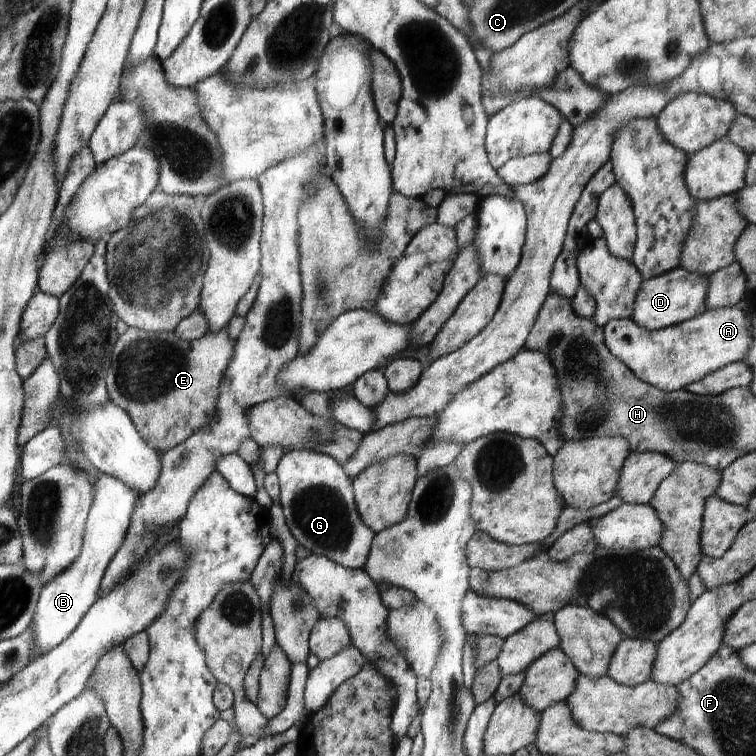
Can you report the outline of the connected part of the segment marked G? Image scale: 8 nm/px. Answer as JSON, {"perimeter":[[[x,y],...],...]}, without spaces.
{"perimeter":[[[290,450],[283,453],[274,472],[279,480],[275,493],[283,508],[286,525],[299,546],[304,546],[312,554],[331,558],[340,566],[362,570],[368,564],[372,540],[376,535],[366,526],[357,510],[353,480],[341,463],[335,458],[330,458],[329,454],[315,450]]]}

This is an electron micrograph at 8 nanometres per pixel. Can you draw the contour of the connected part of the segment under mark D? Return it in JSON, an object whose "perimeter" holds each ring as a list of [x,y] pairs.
{"perimeter":[[[677,267],[657,277],[643,280],[641,290],[634,305],[634,322],[650,330],[660,330],[700,316],[709,308],[707,298],[711,280],[708,275],[694,273],[686,268]]]}

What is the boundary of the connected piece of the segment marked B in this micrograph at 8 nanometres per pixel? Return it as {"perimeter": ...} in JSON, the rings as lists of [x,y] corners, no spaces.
{"perimeter":[[[102,473],[102,478],[98,480],[98,484],[95,486],[95,499],[90,513],[89,525],[86,529],[85,549],[82,550],[82,556],[78,558],[78,562],[74,562],[74,566],[70,566],[70,570],[66,570],[66,574],[60,574],[60,576],[54,578],[54,582],[50,582],[48,586],[45,586],[41,594],[41,601],[38,602],[37,613],[33,620],[34,634],[36,634],[36,656],[34,656],[34,660],[38,660],[40,656],[50,654],[52,650],[56,650],[58,646],[72,637],[93,606],[101,600],[102,584],[105,582],[110,564],[121,552],[126,538],[129,537],[130,526],[133,525],[134,520],[133,516],[137,512],[138,505],[141,504],[142,495],[121,478]]]}

